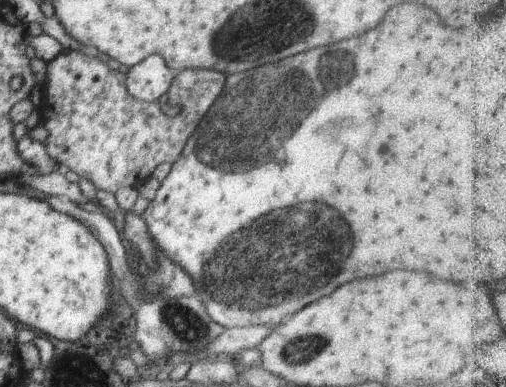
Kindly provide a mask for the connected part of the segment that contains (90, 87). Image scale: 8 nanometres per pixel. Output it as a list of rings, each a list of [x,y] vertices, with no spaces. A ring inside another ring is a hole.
[[[63,50],[58,57],[54,57],[52,61],[46,62],[46,78],[44,83],[41,84],[43,101],[48,105],[46,109],[46,121],[40,120],[40,125],[48,131],[47,138],[42,142],[47,154],[58,161],[59,165],[64,165],[65,171],[72,171],[80,177],[80,179],[87,179],[90,181],[96,189],[104,189],[115,194],[118,189],[122,187],[134,187],[139,188],[140,185],[144,185],[144,181],[152,175],[152,172],[160,163],[168,162],[174,163],[180,157],[182,150],[186,146],[186,143],[191,143],[194,140],[194,133],[199,124],[202,122],[204,115],[210,110],[210,107],[216,102],[216,97],[222,93],[224,89],[224,83],[226,83],[227,75],[219,71],[210,71],[210,69],[185,69],[175,72],[174,79],[170,89],[156,101],[142,101],[132,97],[128,93],[126,80],[127,75],[121,73],[119,70],[114,70],[108,66],[106,58],[103,56],[89,57],[88,55],[76,51],[76,50]],[[186,93],[188,93],[188,103],[192,103],[192,113],[188,113],[186,117]]]

